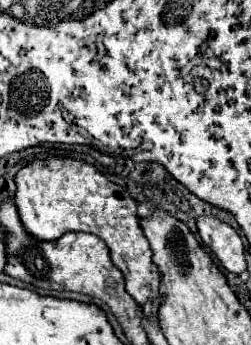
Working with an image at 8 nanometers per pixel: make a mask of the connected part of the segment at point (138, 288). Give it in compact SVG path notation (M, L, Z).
M50 157L46 161L32 161L28 163L24 169L18 171L16 175L16 209L18 209L18 217L24 225L24 229L38 241L56 241L60 239L64 233L68 231L84 231L84 233L92 233L96 237L100 237L106 247L110 249L110 257L114 261L114 265L124 273L126 277L126 289L128 293L136 299L138 305L144 305L152 299L158 299L158 287L160 287L160 271L158 267L152 263L152 249L148 245L148 239L142 233L142 227L138 223L138 215L136 215L136 201L130 197L130 193L126 189L122 189L120 185L108 181L94 165L88 165L84 161L76 161L70 157Z

